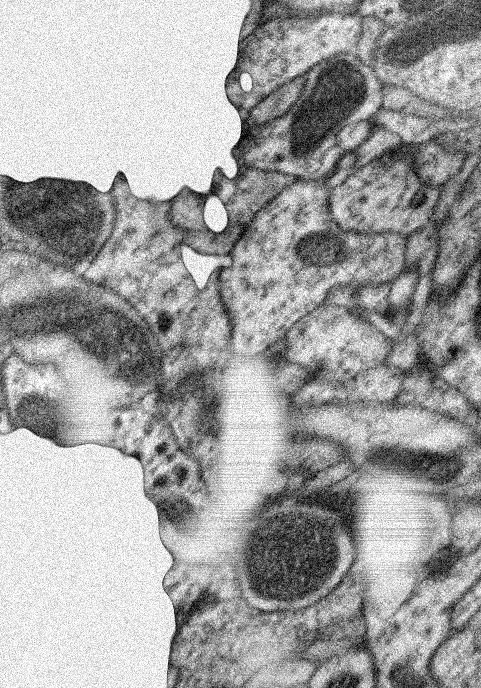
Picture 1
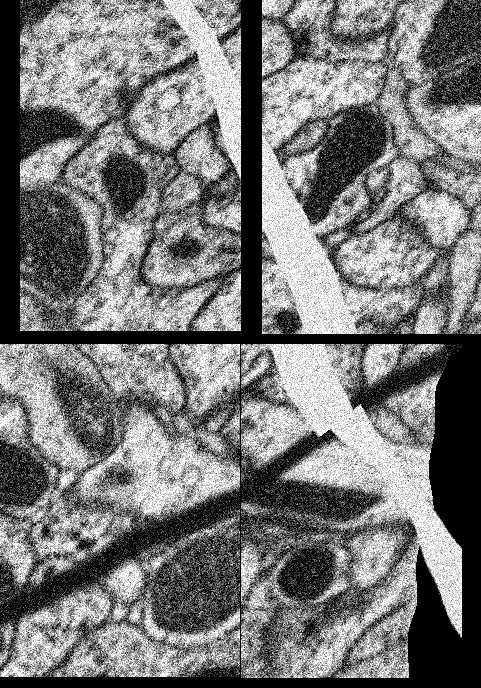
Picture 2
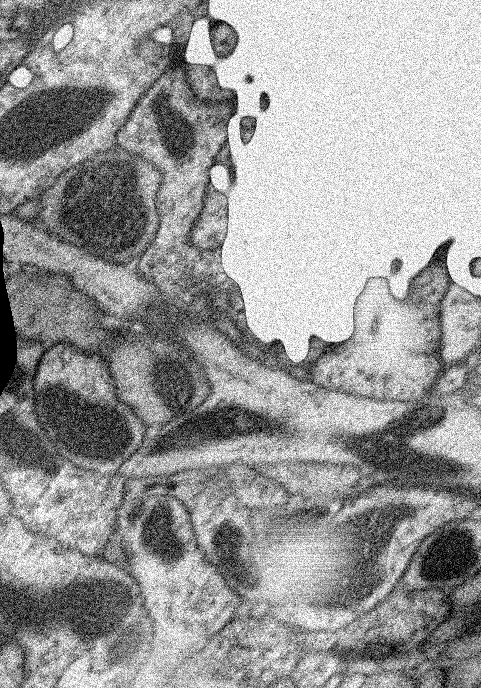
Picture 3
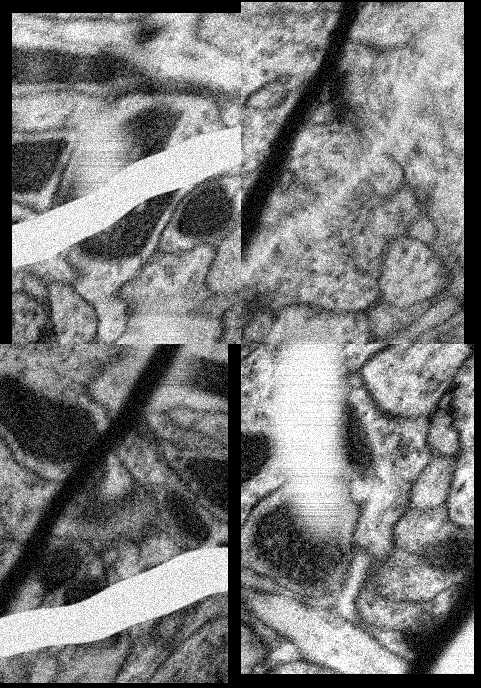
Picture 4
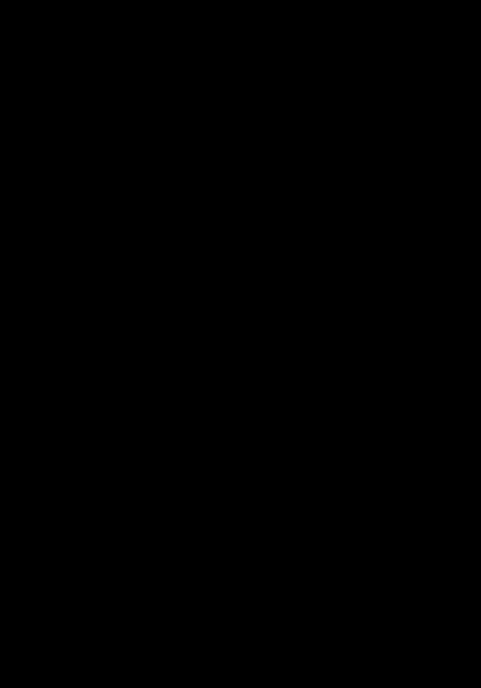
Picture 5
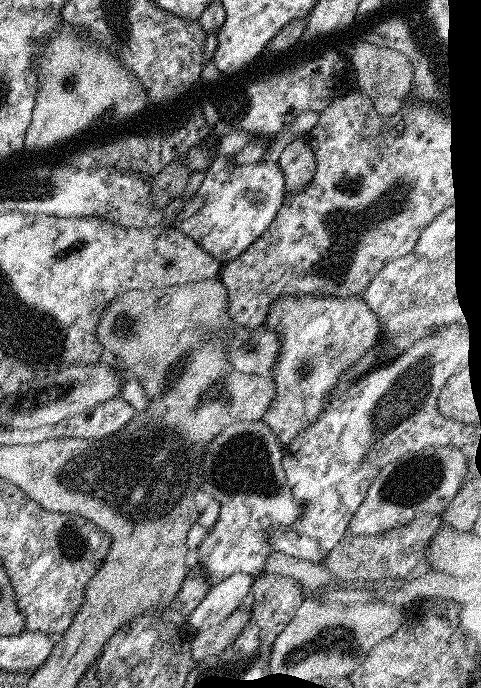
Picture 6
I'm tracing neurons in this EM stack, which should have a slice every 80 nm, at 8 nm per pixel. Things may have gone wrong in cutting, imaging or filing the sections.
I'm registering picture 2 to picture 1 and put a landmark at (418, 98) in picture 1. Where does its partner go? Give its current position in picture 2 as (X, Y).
(432, 155)

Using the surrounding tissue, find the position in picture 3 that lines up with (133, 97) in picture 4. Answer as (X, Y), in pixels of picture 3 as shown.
(406, 474)

